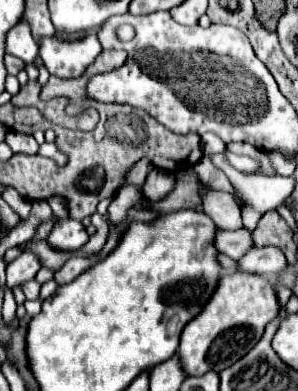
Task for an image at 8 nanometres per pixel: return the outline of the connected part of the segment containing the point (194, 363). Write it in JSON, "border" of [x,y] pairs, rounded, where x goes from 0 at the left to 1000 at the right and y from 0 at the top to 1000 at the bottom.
{"border":[[[755,698],[728,724],[715,760],[688,775],[688,790],[648,811],[614,852],[594,908],[621,934],[628,959],[681,959],[701,949],[748,949],[795,928],[849,882],[876,867],[889,831],[930,811],[936,780],[909,724],[876,703],[842,698]]]}

